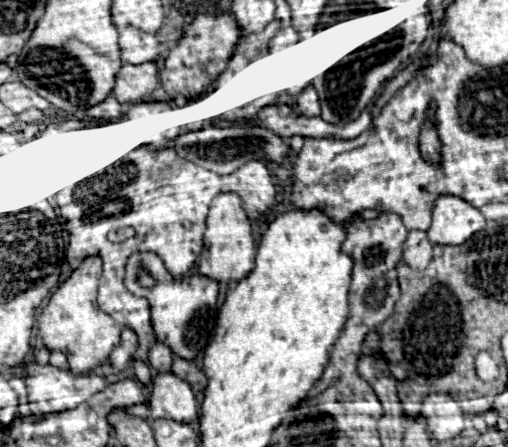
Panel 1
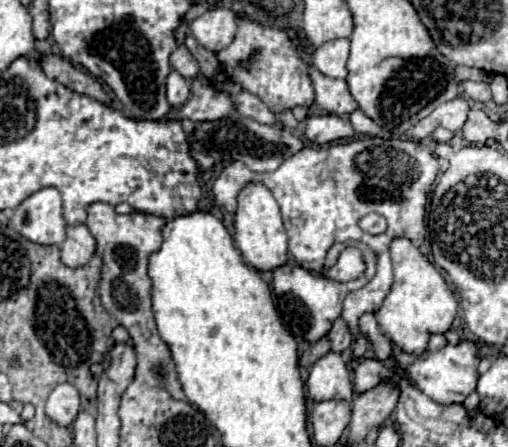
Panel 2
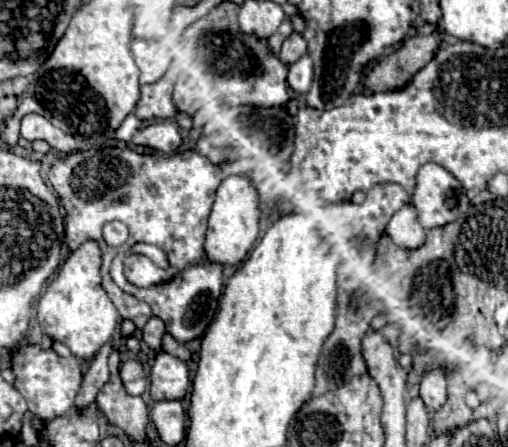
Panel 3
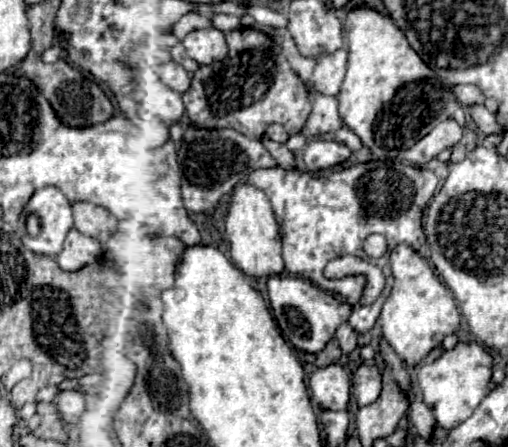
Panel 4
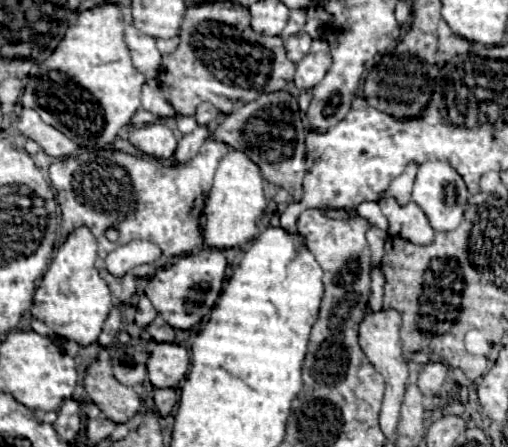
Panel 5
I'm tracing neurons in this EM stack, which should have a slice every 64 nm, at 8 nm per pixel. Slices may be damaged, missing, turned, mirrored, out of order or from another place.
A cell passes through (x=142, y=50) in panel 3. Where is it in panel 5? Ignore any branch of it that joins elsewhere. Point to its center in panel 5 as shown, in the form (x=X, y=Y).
(x=147, y=59)

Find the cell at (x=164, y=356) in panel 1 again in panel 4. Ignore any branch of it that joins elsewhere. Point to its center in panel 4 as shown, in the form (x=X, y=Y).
(x=346, y=338)

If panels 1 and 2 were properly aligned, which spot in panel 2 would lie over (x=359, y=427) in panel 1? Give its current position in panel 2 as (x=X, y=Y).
(x=140, y=429)

